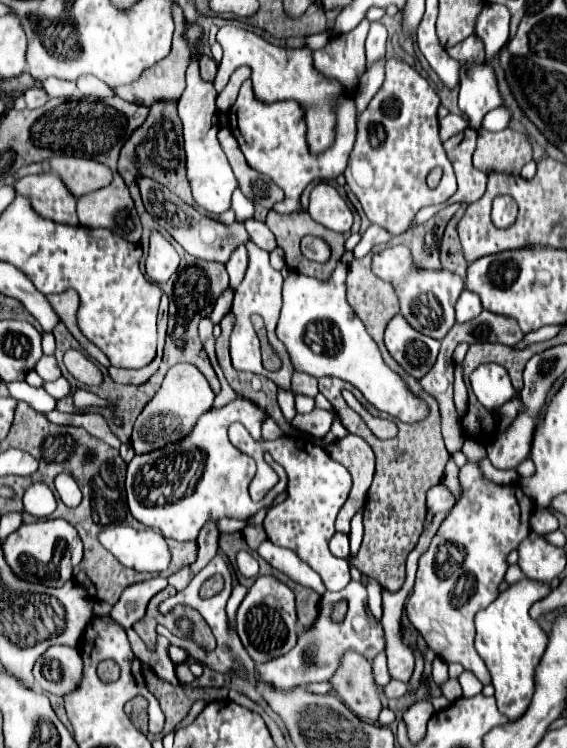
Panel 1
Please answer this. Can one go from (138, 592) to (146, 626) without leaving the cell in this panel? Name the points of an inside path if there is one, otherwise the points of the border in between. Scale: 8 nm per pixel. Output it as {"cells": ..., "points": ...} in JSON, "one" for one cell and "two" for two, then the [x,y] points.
{"cells":"two","points":[[140,620],[144,617],[152,597],[167,587]]}

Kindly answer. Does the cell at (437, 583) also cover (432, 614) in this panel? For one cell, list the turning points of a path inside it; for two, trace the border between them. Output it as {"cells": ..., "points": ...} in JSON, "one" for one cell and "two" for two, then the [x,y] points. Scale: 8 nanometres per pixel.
{"cells":"one","points":[[434,598]]}

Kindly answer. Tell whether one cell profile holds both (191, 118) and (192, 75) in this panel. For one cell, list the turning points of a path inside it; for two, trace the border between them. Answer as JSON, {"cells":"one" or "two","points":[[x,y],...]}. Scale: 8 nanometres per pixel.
{"cells":"one","points":[[196,97]]}

